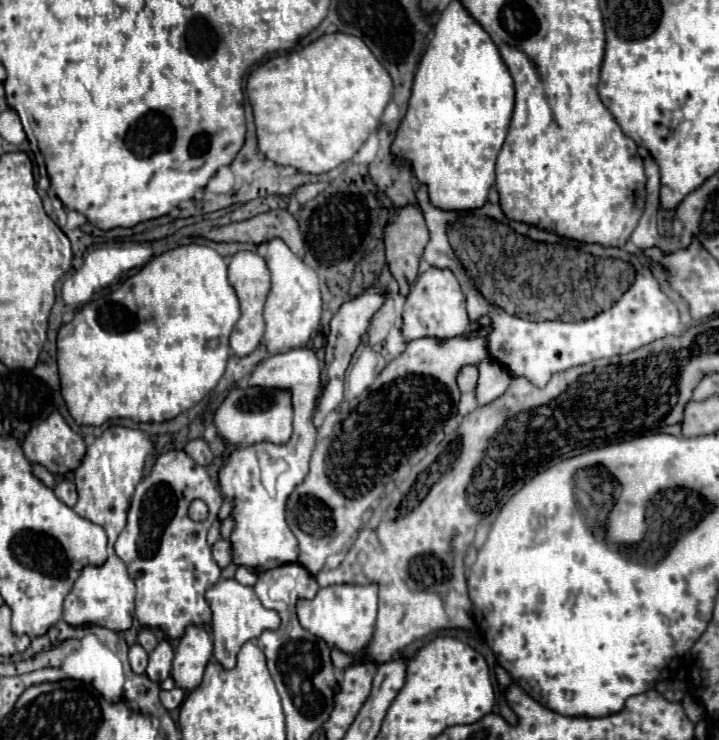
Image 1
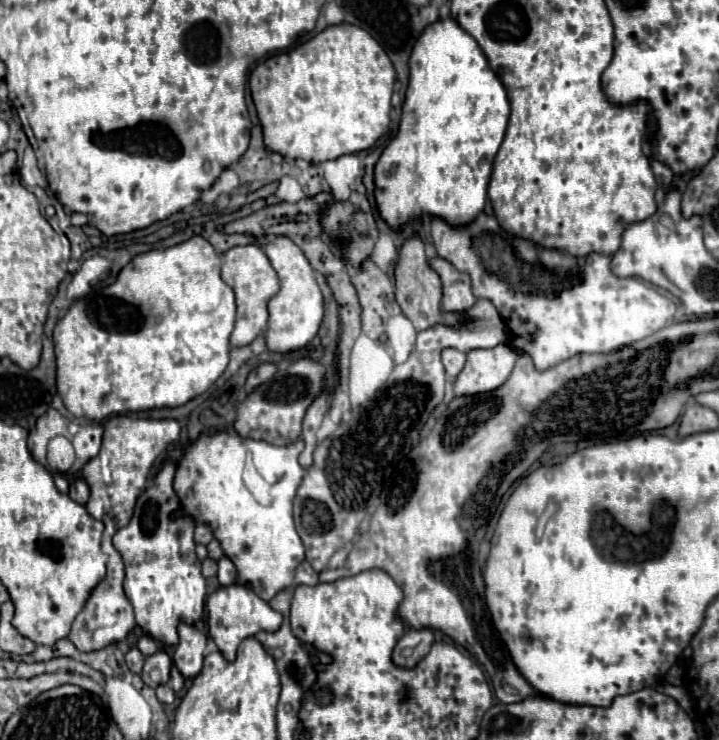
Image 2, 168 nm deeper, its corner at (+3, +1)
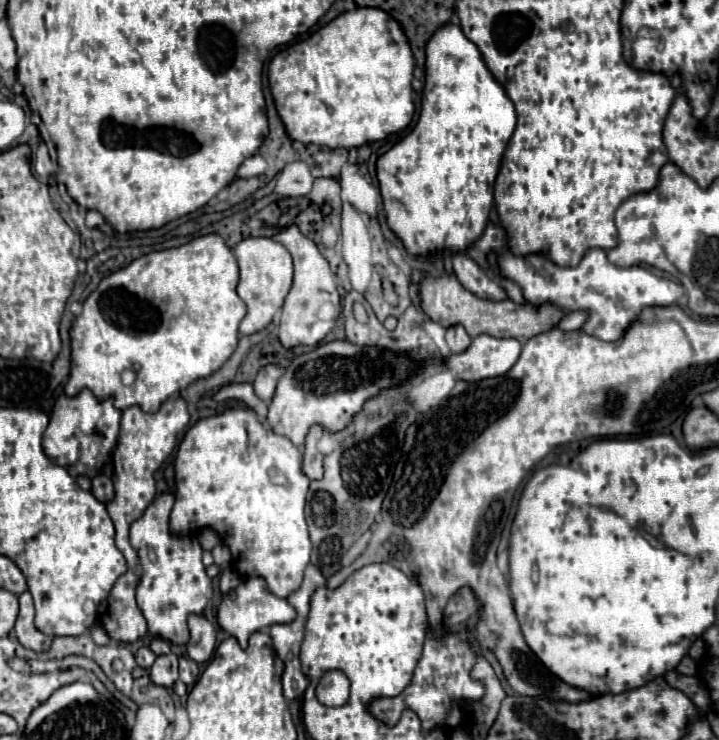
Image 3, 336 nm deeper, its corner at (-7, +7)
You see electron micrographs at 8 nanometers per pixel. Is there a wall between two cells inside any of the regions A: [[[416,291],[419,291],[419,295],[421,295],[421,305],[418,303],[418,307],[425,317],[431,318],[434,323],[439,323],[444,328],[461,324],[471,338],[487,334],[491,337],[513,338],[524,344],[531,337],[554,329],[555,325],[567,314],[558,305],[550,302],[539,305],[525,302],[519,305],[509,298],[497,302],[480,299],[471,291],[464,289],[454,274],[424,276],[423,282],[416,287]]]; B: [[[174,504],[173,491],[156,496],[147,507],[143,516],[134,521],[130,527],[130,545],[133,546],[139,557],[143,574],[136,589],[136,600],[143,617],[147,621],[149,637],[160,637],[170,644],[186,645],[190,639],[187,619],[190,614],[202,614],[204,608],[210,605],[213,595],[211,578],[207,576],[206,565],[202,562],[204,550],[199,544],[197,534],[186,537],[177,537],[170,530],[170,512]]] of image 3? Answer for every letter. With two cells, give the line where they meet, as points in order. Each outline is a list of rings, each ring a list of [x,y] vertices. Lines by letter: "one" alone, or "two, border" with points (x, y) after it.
A: one
B: one

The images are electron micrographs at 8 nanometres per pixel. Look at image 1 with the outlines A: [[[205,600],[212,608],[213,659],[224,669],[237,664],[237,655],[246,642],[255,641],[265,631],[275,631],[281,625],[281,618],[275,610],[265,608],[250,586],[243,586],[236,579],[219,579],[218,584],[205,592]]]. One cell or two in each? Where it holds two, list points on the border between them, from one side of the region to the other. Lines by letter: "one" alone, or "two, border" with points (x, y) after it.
A: one

